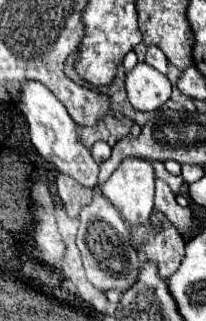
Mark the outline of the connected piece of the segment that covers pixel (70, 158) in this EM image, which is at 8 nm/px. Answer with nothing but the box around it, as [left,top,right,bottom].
[18,82,98,188]

